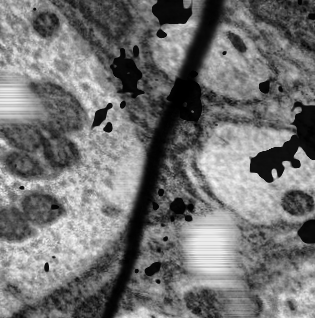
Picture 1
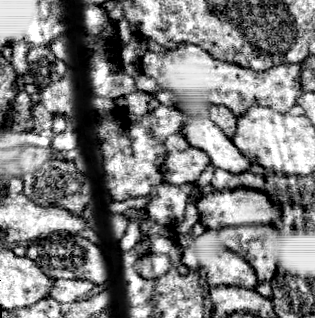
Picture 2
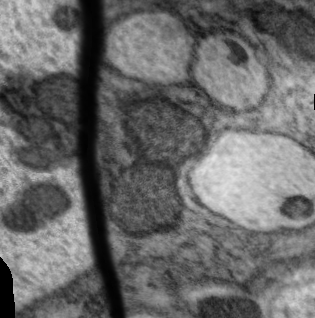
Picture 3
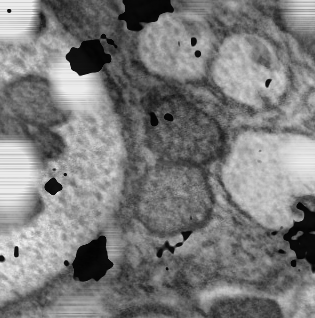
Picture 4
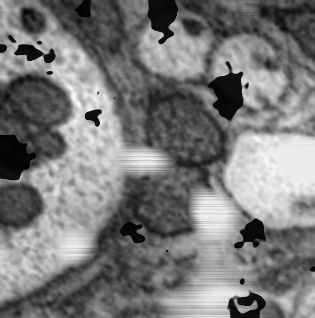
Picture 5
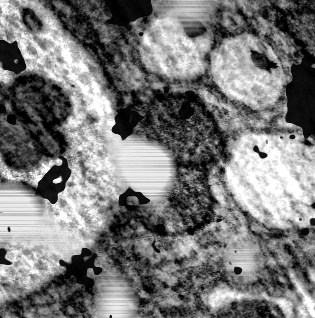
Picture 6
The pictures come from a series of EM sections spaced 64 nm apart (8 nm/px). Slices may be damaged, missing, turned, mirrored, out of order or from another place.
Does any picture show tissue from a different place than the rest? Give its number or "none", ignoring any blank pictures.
2

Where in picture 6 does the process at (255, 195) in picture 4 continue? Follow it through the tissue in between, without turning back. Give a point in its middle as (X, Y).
(287, 180)

